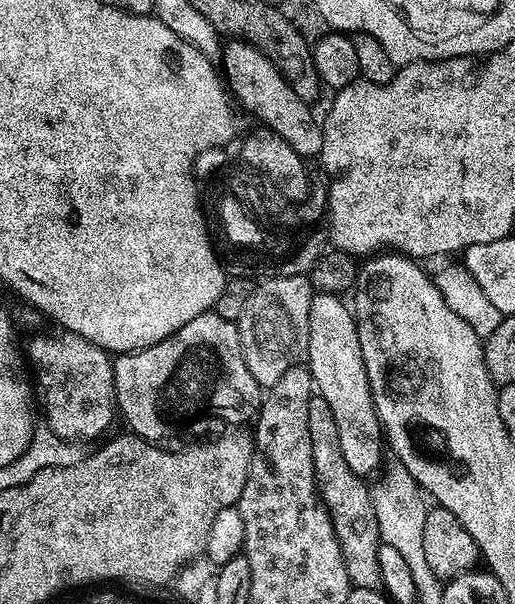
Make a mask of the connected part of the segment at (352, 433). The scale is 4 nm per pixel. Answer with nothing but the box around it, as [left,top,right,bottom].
[305,293,385,479]

